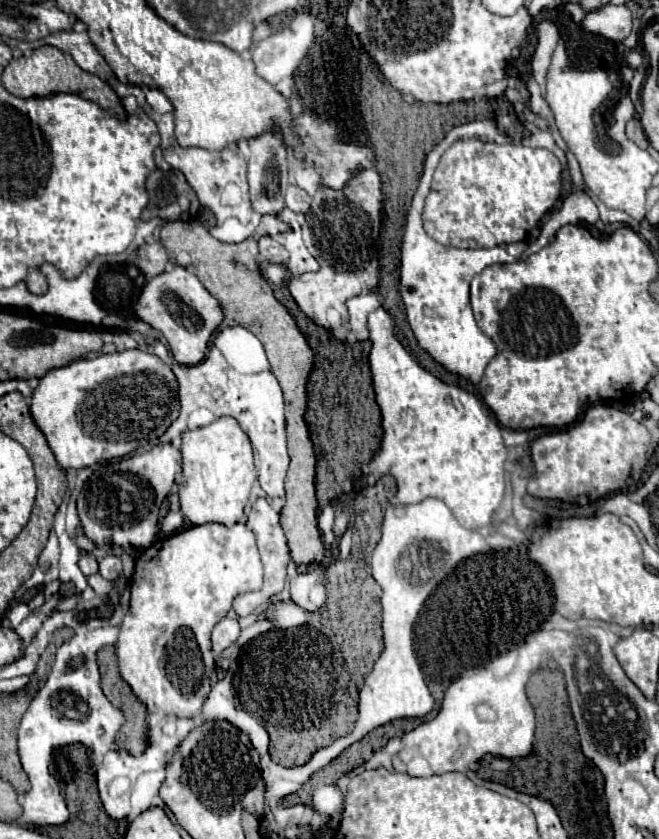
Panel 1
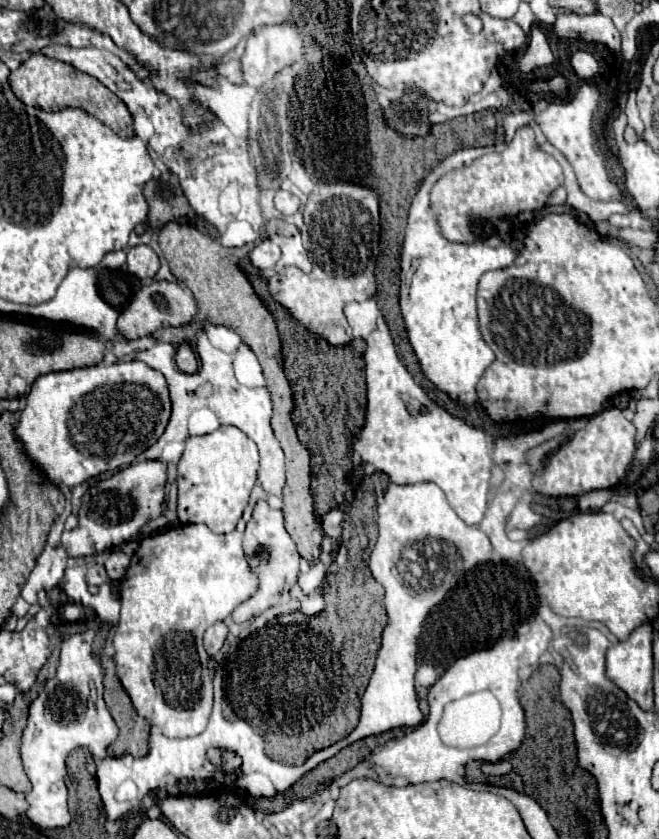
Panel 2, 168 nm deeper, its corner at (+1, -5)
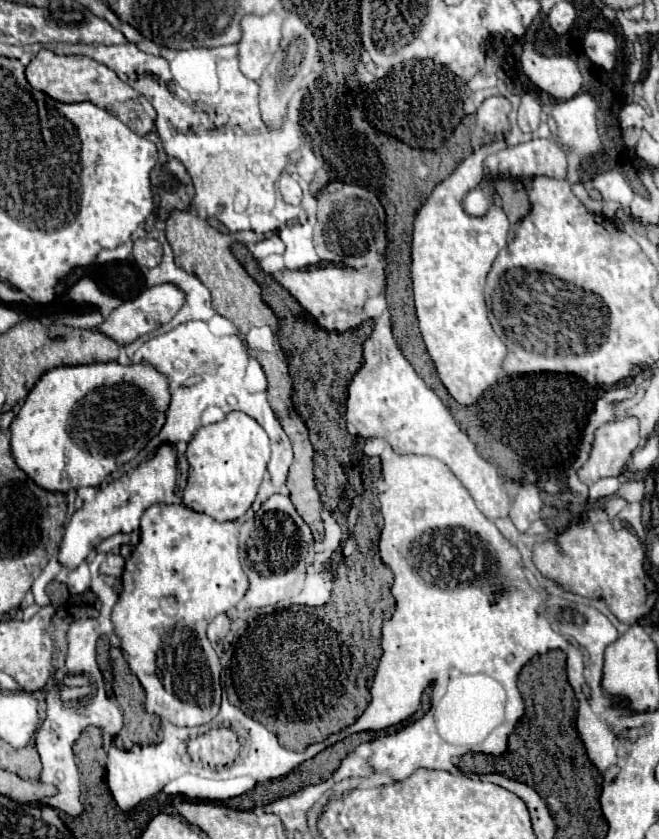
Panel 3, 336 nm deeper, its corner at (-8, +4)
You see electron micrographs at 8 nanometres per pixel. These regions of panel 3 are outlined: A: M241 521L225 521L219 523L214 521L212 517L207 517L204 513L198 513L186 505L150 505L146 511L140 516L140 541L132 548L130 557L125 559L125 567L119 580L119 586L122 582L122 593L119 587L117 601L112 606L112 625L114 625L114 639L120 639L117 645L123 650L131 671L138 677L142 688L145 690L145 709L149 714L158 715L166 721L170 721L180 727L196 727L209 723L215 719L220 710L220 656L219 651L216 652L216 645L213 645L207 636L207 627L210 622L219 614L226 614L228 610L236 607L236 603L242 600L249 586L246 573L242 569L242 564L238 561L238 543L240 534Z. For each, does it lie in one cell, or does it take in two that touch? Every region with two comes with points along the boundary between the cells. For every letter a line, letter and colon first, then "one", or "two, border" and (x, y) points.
A: one

